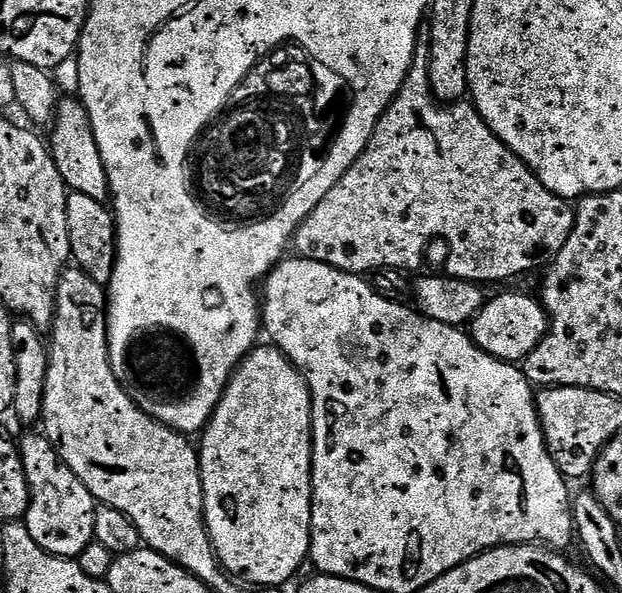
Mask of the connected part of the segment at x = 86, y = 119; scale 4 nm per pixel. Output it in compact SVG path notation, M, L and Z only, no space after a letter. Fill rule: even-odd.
M66 96L59 101L56 121L50 132L50 138L48 137L50 154L54 157L54 163L64 180L67 191L92 196L92 200L97 202L106 202L110 198L108 172L100 160L100 148L96 148L92 120L77 97Z

